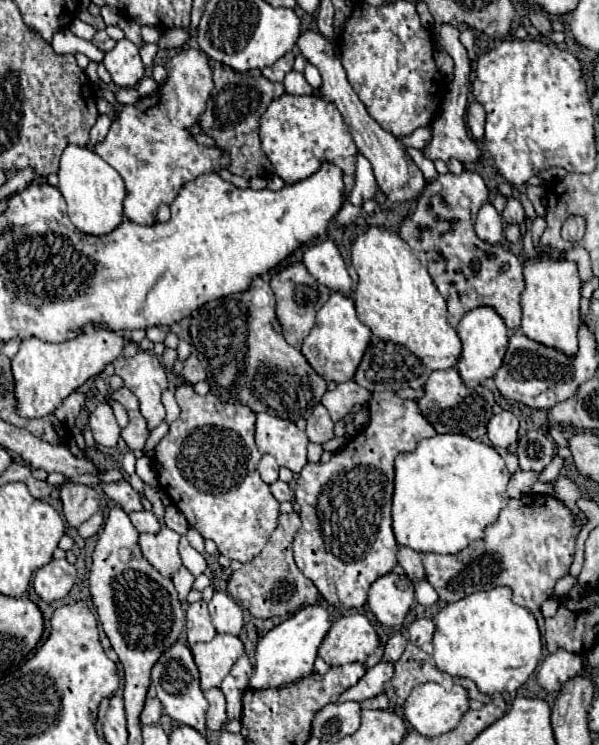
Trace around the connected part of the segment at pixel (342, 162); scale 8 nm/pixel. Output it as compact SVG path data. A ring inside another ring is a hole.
M284 93L280 99L272 101L260 119L260 141L266 157L274 165L276 173L286 185L298 183L314 175L324 161L338 165L346 179L346 193L354 187L354 163L358 149L354 147L352 135L336 109L334 103L326 103L316 95L290 95Z

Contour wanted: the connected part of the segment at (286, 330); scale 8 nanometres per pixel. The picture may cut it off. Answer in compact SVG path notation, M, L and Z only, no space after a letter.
M294 263L290 267L284 267L278 275L274 275L270 279L270 287L276 295L276 315L278 315L278 321L282 325L282 333L286 337L286 341L300 349L302 347L302 341L306 339L306 335L310 333L310 329L314 327L316 323L316 313L318 309L328 301L330 297L330 289L322 283L318 283L302 263Z

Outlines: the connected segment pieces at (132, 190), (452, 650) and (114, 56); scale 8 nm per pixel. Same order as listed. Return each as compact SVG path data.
M188 47L170 57L166 69L168 79L158 91L140 97L136 105L124 105L112 121L106 139L94 145L94 151L122 175L128 191L124 199L124 215L138 225L156 223L158 207L170 205L184 183L230 165L230 155L226 151L198 145L190 133L214 89L208 57L200 49Z
M508 587L478 591L456 603L450 603L434 617L434 621L436 621L436 633L432 639L432 645L434 645L432 655L434 655L436 667L442 673L448 673L452 677L472 679L478 691L484 695L514 693L526 683L526 679L532 675L538 661L542 659L542 641L540 641L538 623L528 609L512 603L512 591Z
M128 39L118 41L116 47L106 53L102 63L106 65L108 73L112 75L112 81L118 87L136 87L144 77L144 63L140 59L140 49Z

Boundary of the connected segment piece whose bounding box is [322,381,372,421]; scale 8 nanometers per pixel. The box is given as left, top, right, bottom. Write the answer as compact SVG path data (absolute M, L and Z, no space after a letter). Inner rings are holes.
M346 381L346 383L338 383L334 391L326 391L322 397L322 405L330 411L332 421L340 421L352 411L354 405L368 403L370 395L372 393L360 387L358 383Z

